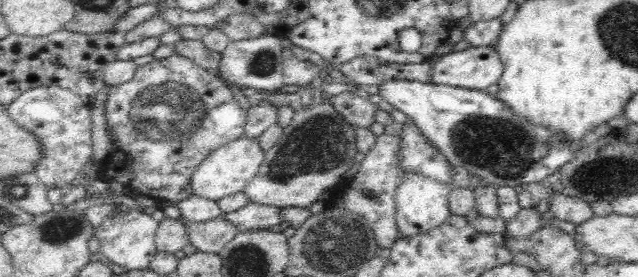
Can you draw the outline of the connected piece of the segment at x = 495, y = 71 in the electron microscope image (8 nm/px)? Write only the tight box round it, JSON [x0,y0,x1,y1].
[429,47,503,91]

